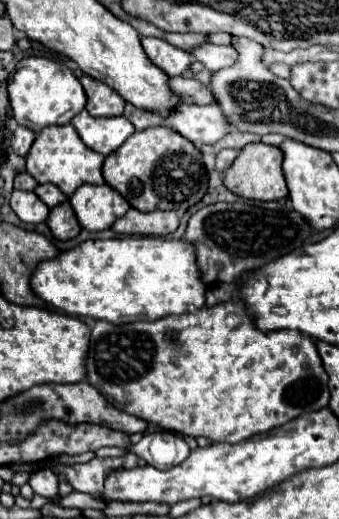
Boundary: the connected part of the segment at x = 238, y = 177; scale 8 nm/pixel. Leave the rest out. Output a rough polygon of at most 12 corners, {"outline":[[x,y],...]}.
{"outline":[[248,144],[226,170],[230,192],[288,196],[278,146]]}

